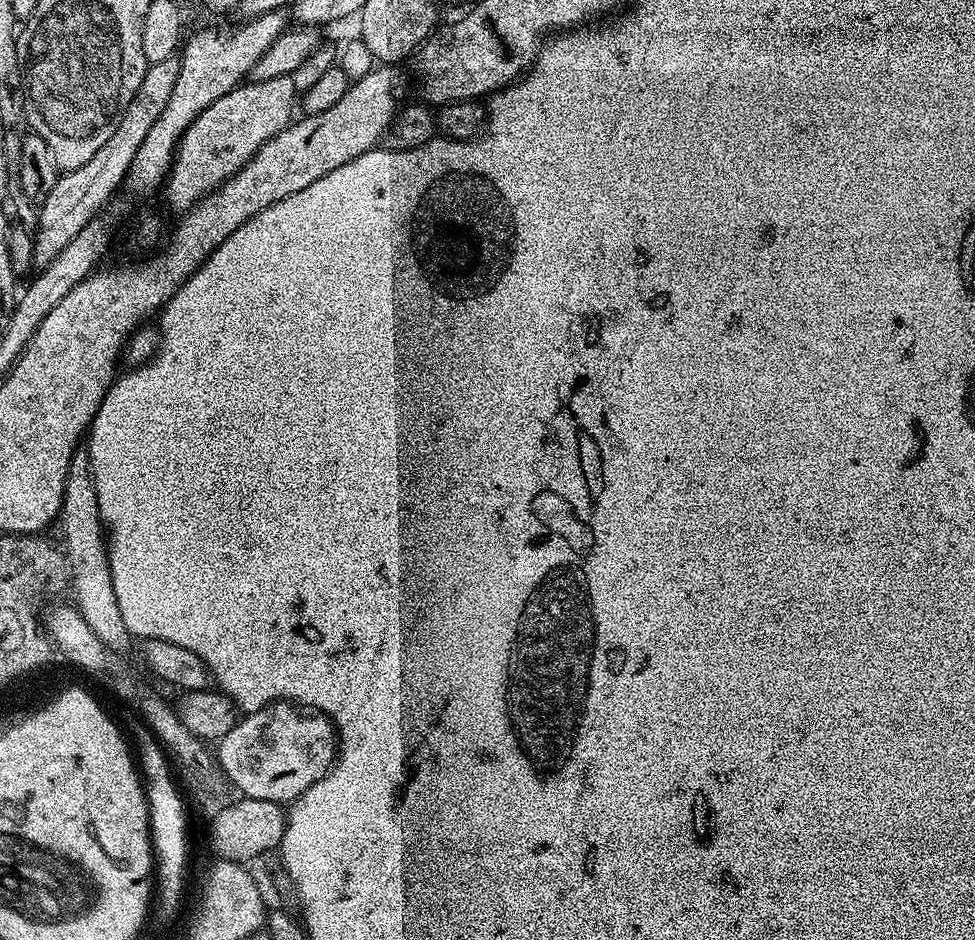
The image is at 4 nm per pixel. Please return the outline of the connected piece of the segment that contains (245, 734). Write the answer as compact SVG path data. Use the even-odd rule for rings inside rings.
M275 700L262 706L262 710L241 715L236 724L218 741L214 756L218 761L223 779L229 780L237 788L241 797L262 802L274 802L281 806L291 805L314 782L318 782L338 759L338 741L336 727L326 716L318 712L305 710L286 700Z

